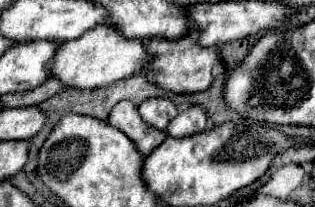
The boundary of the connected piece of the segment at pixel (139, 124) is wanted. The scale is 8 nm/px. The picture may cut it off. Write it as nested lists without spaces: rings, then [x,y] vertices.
[[[124,100],[124,102],[118,102],[110,116],[108,116],[108,124],[118,128],[120,132],[124,132],[136,146],[136,150],[142,154],[142,156],[148,156],[156,146],[160,146],[164,140],[166,140],[166,132],[160,132],[160,130],[154,130],[154,128],[148,128],[148,124],[144,124],[144,120],[140,118],[138,114],[138,108]]]

